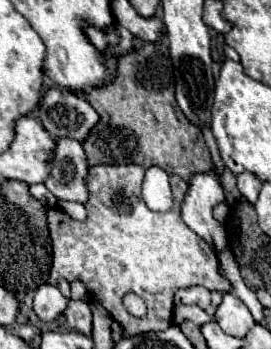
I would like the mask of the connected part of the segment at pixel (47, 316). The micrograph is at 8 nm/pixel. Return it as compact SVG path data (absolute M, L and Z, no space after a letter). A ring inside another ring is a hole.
M43 284L37 288L35 292L35 300L33 300L33 312L37 314L37 318L41 322L51 322L55 320L59 314L65 312L69 298L65 298L57 286L51 284Z

